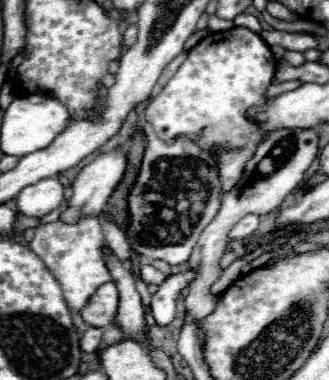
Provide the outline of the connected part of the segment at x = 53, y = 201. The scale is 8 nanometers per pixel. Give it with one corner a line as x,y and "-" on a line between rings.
44,178
36,184
30,184
16,196
18,212
34,218
50,214
62,202
64,202
64,186
60,184
58,178

